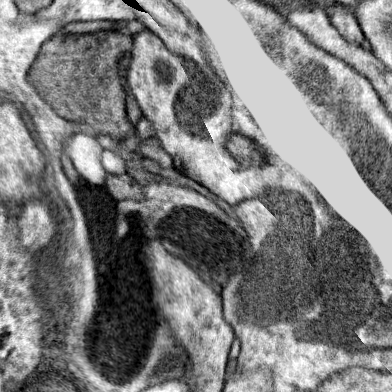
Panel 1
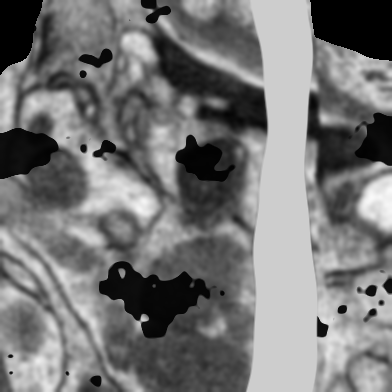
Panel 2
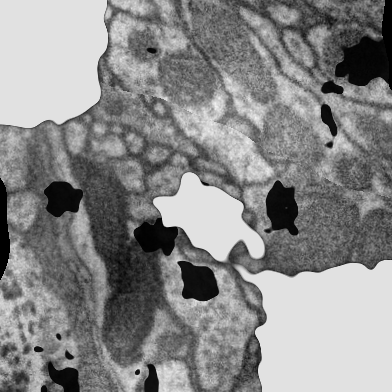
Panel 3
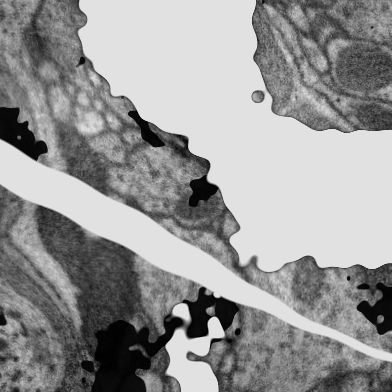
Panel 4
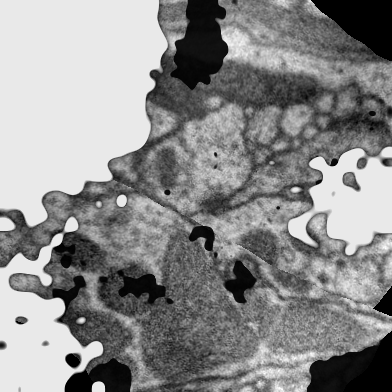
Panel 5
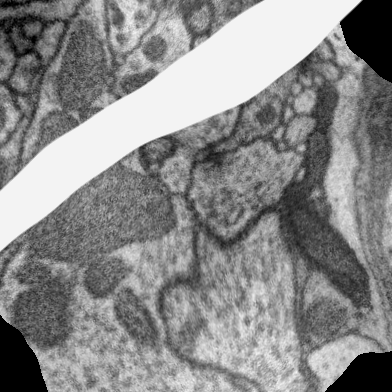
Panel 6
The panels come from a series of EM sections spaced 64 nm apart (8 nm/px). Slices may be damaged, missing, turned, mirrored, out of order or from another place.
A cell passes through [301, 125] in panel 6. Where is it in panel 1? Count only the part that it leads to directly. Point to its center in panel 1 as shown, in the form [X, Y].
[125, 188]

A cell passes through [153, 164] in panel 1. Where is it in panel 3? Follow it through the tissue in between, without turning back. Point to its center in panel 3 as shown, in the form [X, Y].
[155, 156]

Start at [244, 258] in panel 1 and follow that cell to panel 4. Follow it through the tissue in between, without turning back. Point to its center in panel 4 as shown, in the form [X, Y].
[168, 182]

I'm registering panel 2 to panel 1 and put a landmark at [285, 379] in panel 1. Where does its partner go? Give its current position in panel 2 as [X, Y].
[343, 338]

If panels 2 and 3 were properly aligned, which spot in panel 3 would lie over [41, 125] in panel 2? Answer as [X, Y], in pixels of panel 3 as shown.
[138, 46]

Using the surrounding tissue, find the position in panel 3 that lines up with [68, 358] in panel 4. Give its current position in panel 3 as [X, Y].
[79, 354]

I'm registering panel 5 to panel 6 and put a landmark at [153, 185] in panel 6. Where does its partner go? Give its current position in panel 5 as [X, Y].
[208, 260]

